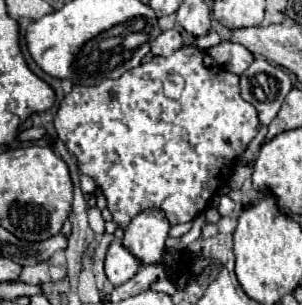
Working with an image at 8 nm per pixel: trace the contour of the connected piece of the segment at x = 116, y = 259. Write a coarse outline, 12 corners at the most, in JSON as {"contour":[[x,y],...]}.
{"contour":[[113,241],[105,275],[123,285],[141,267],[119,241]]}

